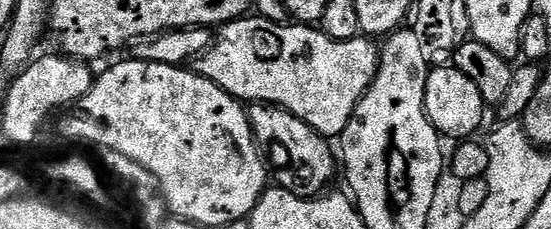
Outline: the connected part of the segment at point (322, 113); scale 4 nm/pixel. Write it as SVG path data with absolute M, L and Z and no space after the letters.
M243 16L225 23L217 31L210 49L197 59L196 70L239 102L278 106L304 120L304 124L308 124L328 140L334 140L342 135L344 128L350 123L356 104L366 95L366 89L372 84L378 71L380 50L370 42L373 41L366 36L338 42L310 24L283 24L257 16Z

